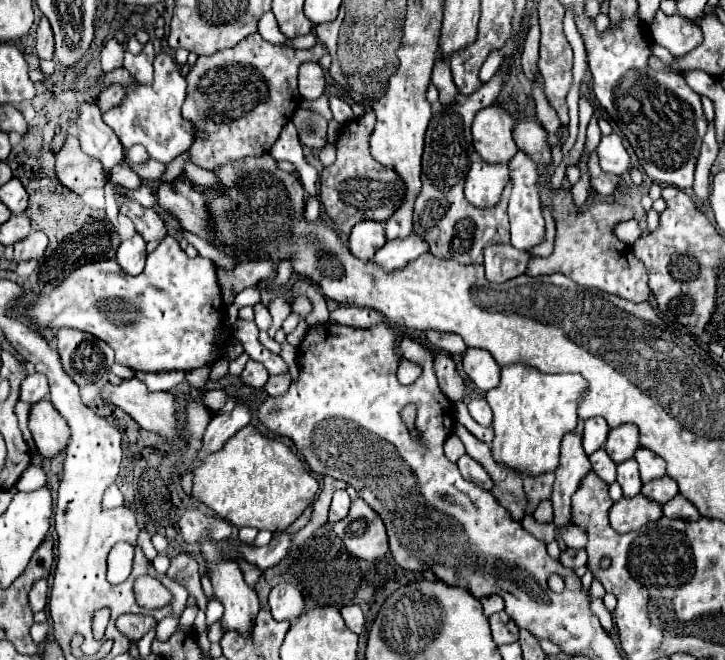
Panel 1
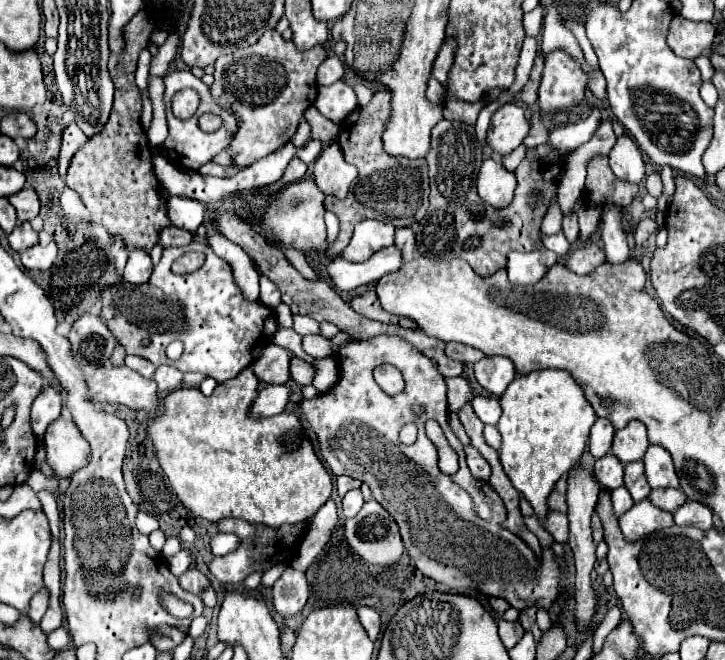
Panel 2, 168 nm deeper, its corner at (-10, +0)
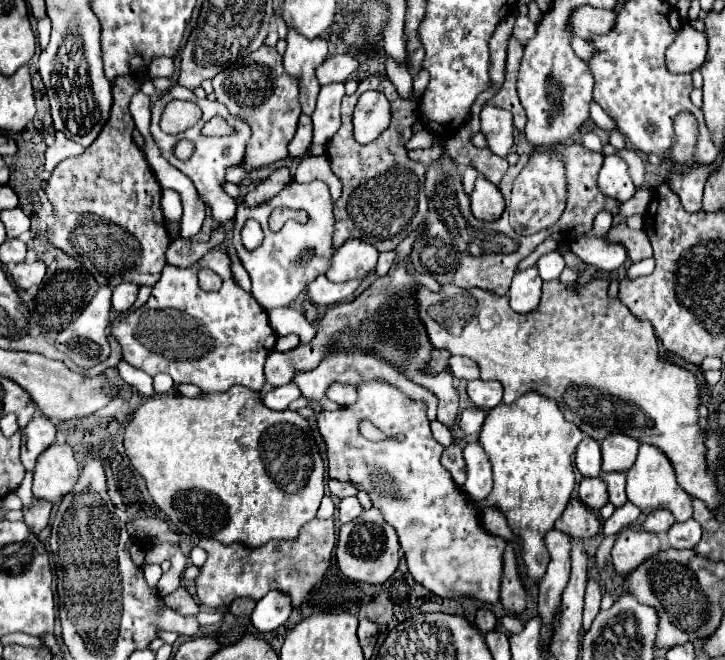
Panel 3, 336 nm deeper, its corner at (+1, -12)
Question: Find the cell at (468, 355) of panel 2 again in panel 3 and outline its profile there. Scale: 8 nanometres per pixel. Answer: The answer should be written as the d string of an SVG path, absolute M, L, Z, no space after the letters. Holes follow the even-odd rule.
M451 356L449 358L449 372L455 378L463 378L463 380L475 380L475 378L479 378L477 364L473 360L461 358L461 356Z

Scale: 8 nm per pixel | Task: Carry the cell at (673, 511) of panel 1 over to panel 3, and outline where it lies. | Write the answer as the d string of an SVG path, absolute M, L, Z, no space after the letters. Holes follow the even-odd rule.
M689 518L687 522L675 522L667 532L667 542L671 548L695 548L701 540L701 526Z

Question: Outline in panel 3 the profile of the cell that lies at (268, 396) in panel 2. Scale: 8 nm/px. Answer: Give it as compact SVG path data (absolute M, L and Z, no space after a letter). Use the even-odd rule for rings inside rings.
M291 382L291 384L285 384L285 386L279 386L279 388L273 388L269 390L265 396L263 396L263 404L271 410L285 410L293 400L297 400L301 396L299 388Z

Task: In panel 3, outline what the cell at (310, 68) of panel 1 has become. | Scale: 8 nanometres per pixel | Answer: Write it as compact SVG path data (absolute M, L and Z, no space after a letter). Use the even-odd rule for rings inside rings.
M351 52L337 54L327 58L319 68L317 68L317 80L321 86L333 84L333 82L345 82L351 72L357 70L357 58Z

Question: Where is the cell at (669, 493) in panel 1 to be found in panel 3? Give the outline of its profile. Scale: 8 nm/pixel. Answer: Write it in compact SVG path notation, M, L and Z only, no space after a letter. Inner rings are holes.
M659 508L659 510L653 510L647 516L643 516L641 528L647 530L647 532L655 532L655 534L663 536L671 528L673 522L675 522L673 514L669 510L665 510L665 508Z

